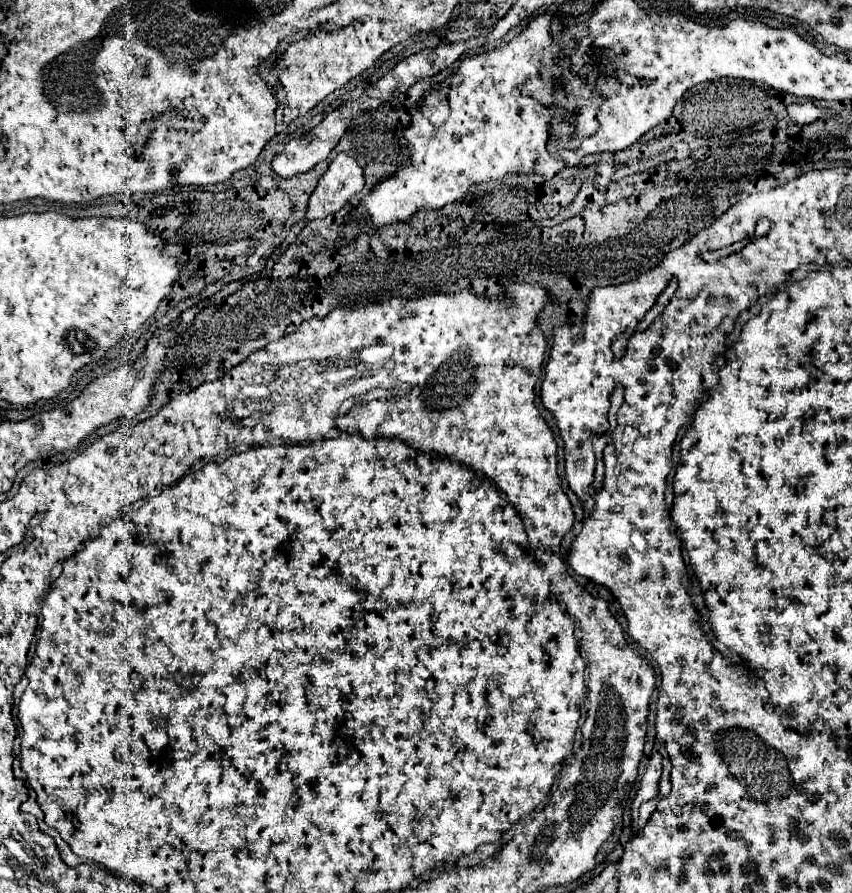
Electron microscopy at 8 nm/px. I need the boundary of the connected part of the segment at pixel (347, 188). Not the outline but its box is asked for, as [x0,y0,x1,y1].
[301,154,363,224]

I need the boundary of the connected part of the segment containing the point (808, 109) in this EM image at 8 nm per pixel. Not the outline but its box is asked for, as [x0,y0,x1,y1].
[787,102,829,124]

